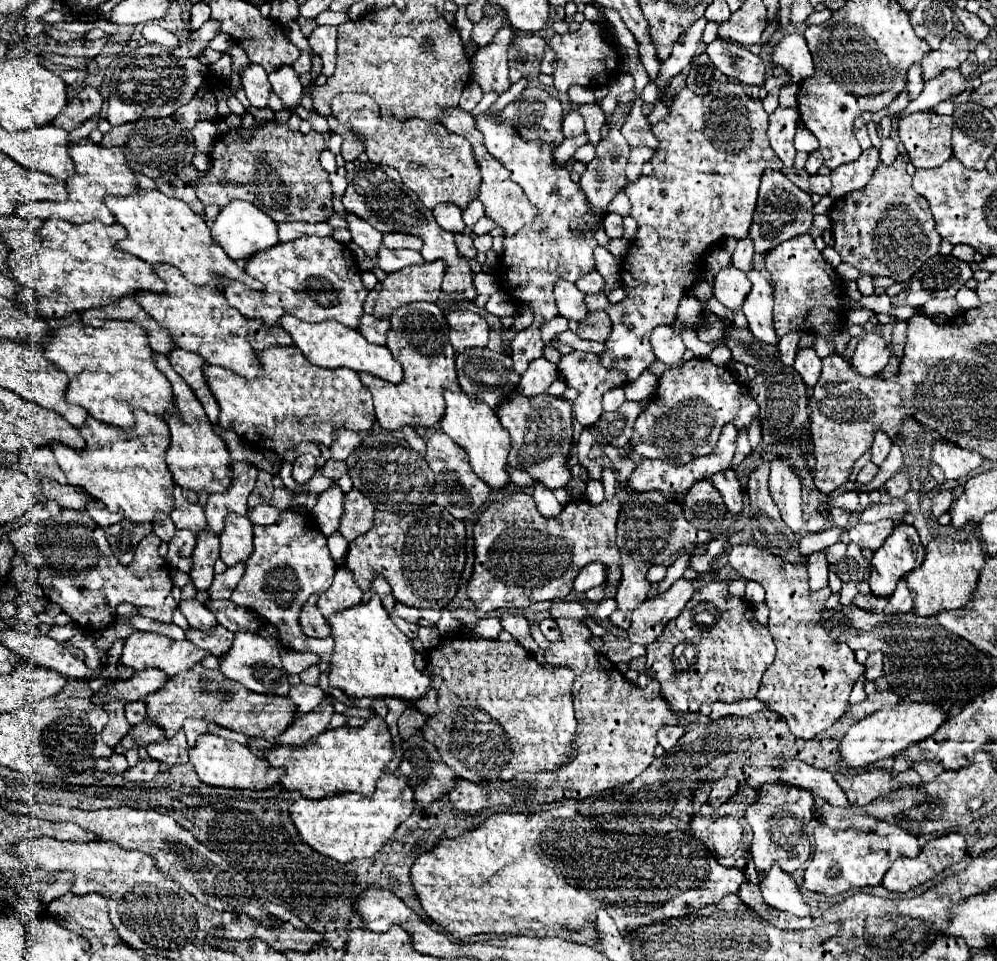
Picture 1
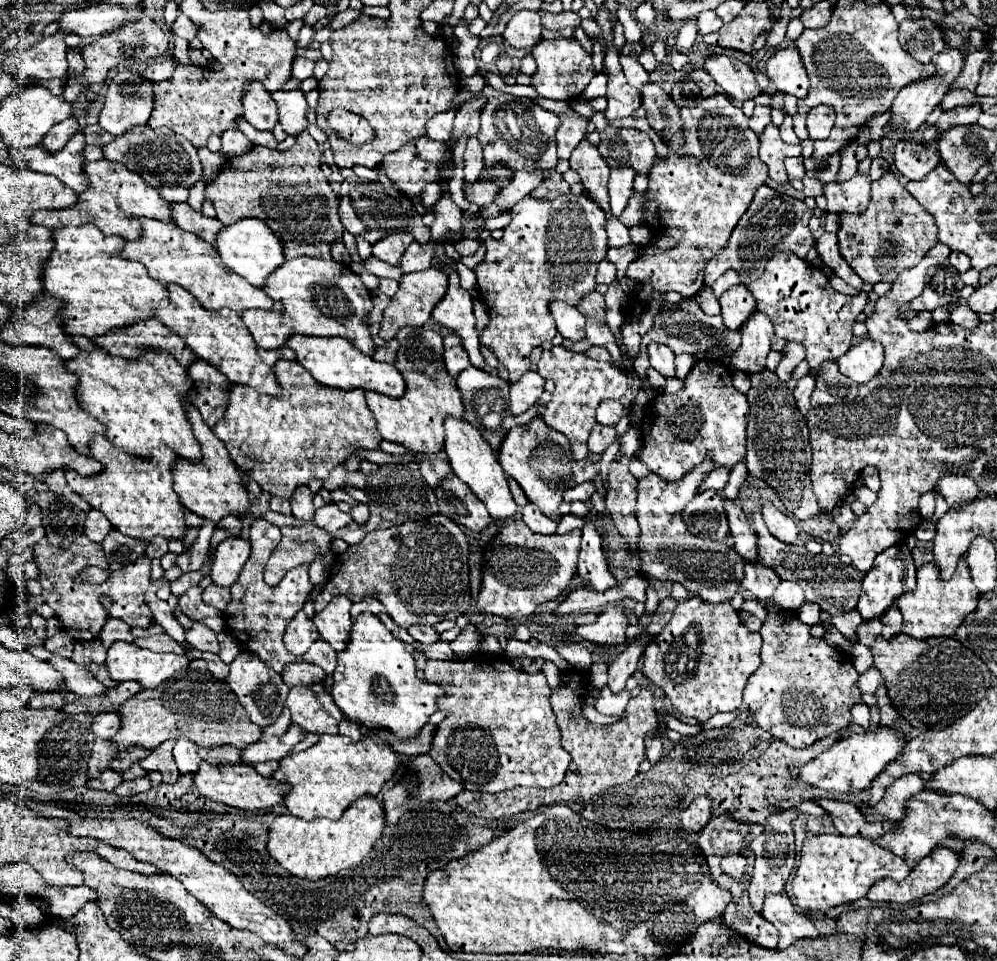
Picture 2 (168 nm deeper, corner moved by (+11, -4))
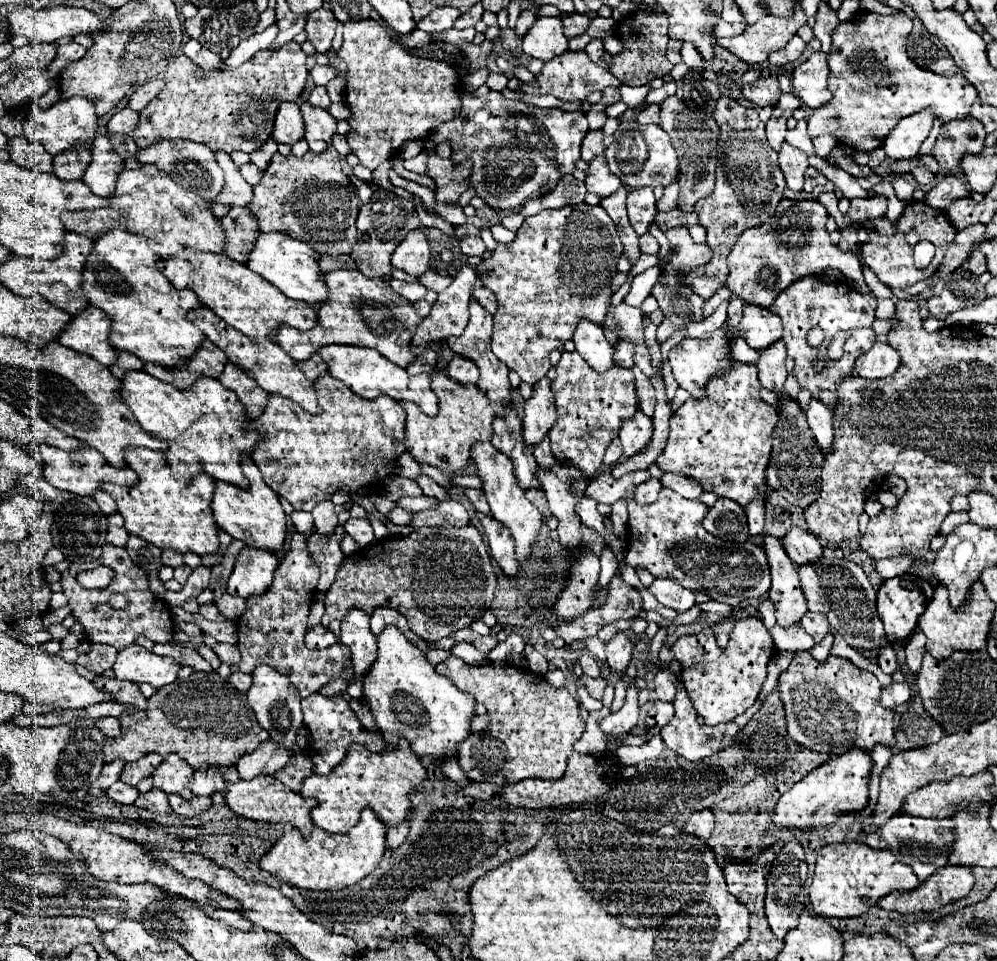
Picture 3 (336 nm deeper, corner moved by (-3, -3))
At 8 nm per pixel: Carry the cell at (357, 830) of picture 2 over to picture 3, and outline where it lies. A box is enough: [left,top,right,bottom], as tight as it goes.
[260,808,386,890]

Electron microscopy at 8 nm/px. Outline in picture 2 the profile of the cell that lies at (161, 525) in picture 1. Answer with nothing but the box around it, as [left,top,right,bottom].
[146,537,168,559]

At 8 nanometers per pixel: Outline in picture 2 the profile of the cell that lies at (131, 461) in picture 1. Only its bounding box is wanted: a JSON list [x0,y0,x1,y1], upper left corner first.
[64,435,188,541]

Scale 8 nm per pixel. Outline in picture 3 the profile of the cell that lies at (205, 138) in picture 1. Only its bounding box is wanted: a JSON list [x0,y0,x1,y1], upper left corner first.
[211,150,252,206]

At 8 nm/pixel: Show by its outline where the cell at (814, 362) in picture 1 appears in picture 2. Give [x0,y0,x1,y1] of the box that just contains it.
[794,375,814,417]

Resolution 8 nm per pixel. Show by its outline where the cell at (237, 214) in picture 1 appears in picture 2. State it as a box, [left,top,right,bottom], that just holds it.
[216,219,286,289]

